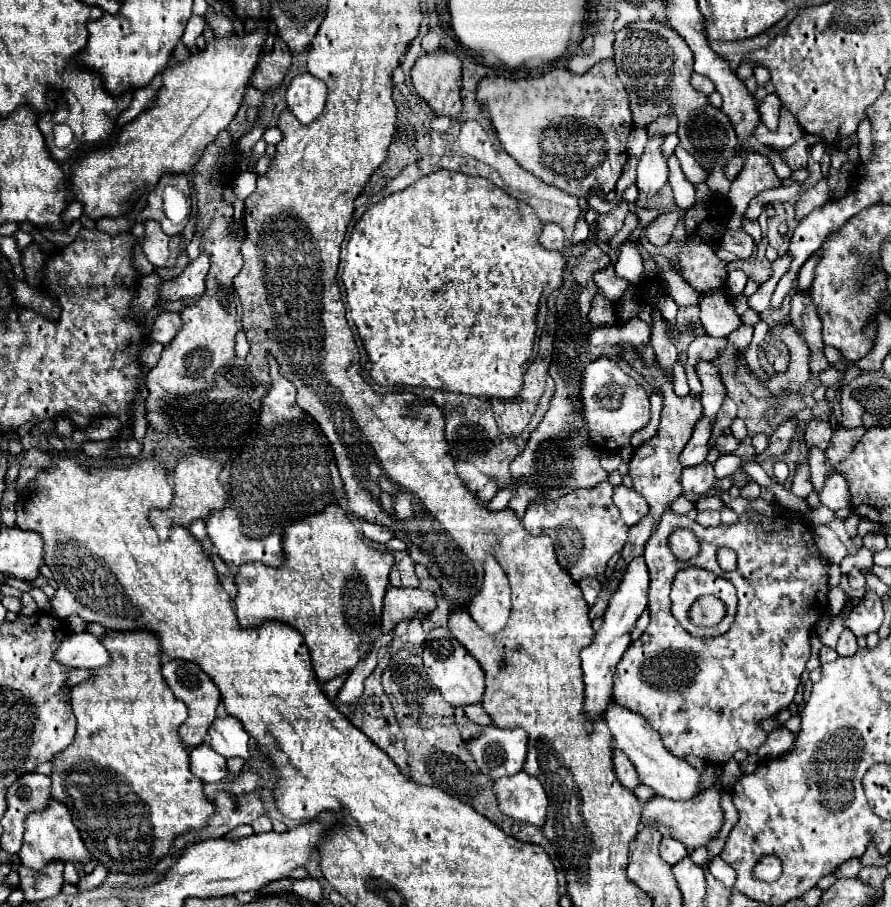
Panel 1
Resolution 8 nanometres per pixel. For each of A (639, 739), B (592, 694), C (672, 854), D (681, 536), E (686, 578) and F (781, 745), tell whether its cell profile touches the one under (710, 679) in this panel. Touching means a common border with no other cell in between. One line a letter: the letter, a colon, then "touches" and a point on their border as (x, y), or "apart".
A: touches (651, 727)
B: touches (615, 670)
C: apart
D: touches (696, 540)
E: touches (679, 622)
F: touches (761, 746)

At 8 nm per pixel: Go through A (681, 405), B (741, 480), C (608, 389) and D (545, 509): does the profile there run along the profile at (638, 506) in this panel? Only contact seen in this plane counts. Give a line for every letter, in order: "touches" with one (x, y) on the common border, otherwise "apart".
A: touches (644, 498)
B: apart
C: apart
D: touches (618, 509)

